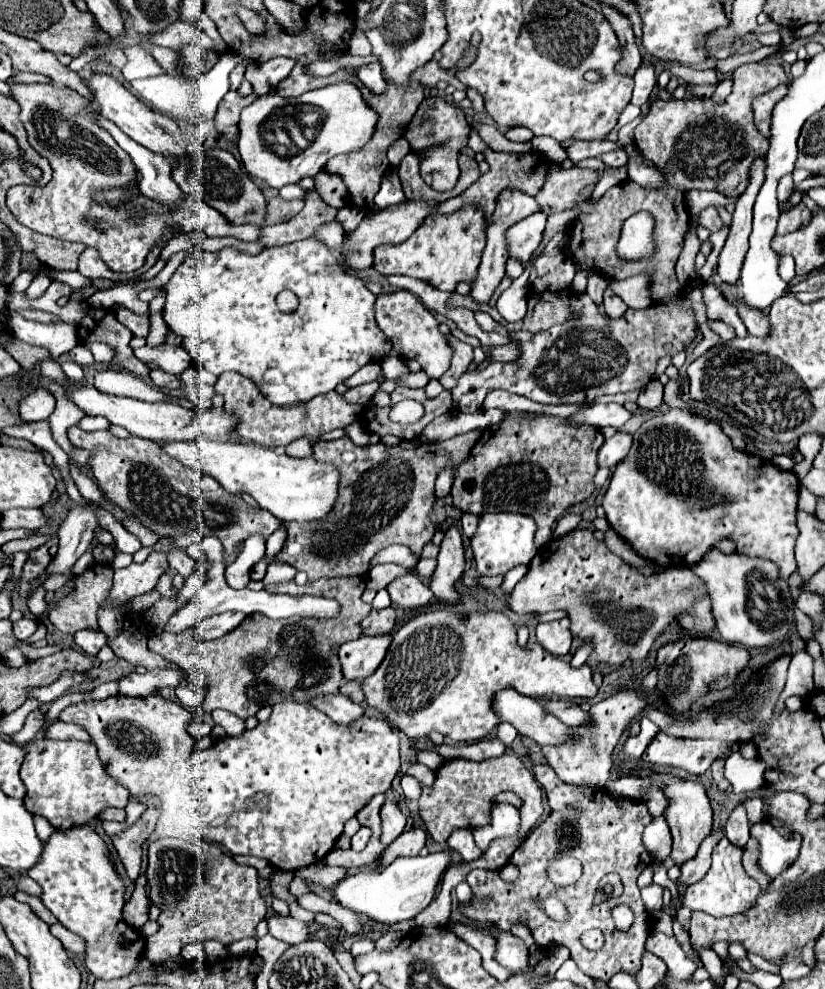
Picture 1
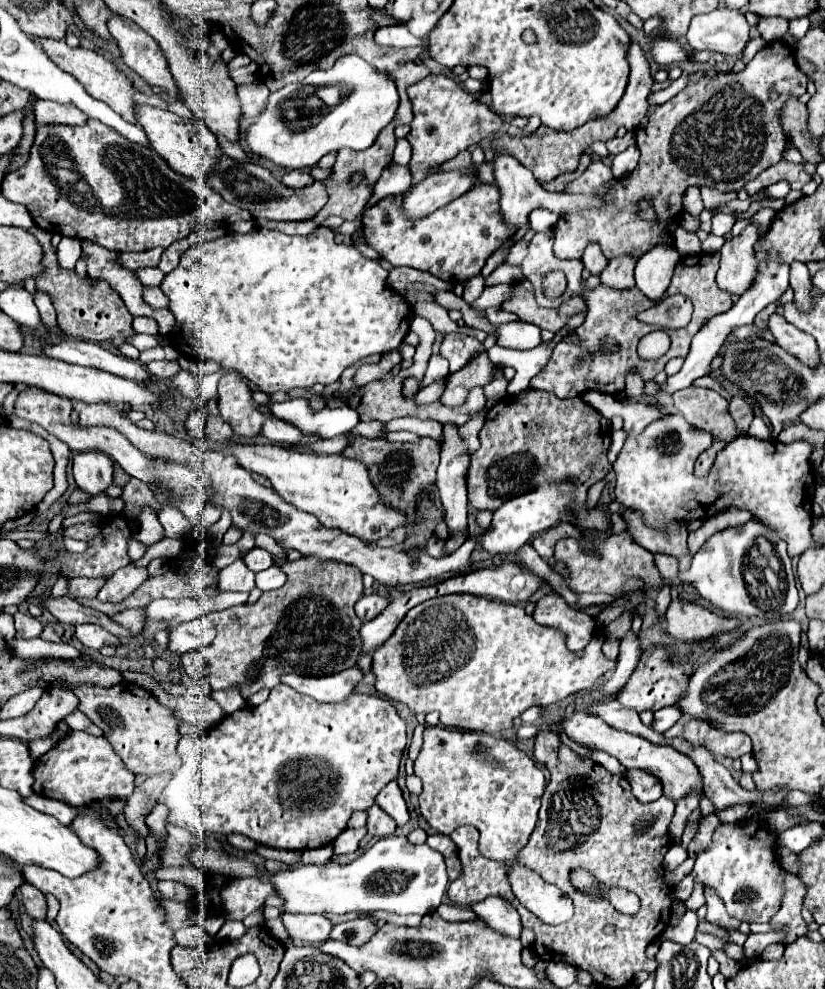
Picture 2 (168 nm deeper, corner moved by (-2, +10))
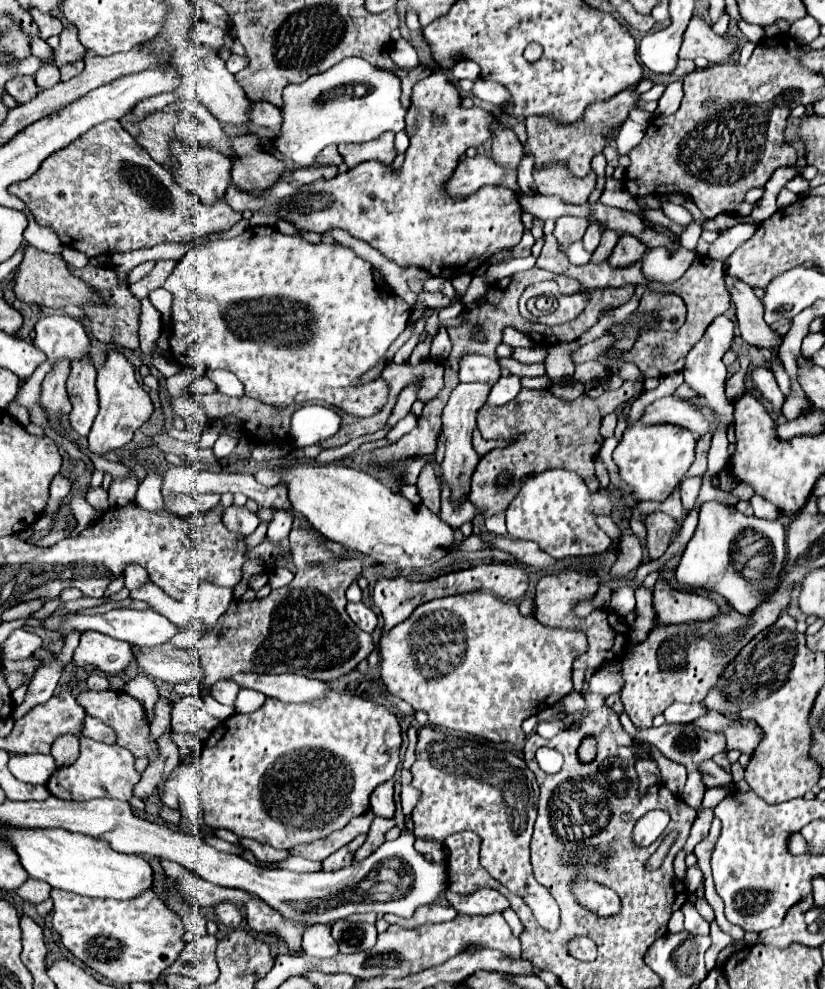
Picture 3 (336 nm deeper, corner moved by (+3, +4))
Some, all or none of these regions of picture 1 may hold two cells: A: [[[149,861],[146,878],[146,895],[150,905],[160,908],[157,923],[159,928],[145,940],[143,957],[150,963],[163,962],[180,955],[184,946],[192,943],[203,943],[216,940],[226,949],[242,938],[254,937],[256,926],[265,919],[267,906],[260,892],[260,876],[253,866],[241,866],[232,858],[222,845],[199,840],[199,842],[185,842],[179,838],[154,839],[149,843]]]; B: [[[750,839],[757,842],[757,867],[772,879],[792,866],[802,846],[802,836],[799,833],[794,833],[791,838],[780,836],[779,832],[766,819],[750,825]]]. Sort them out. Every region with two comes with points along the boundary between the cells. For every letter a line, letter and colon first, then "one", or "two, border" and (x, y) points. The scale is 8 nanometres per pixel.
A: one
B: one

